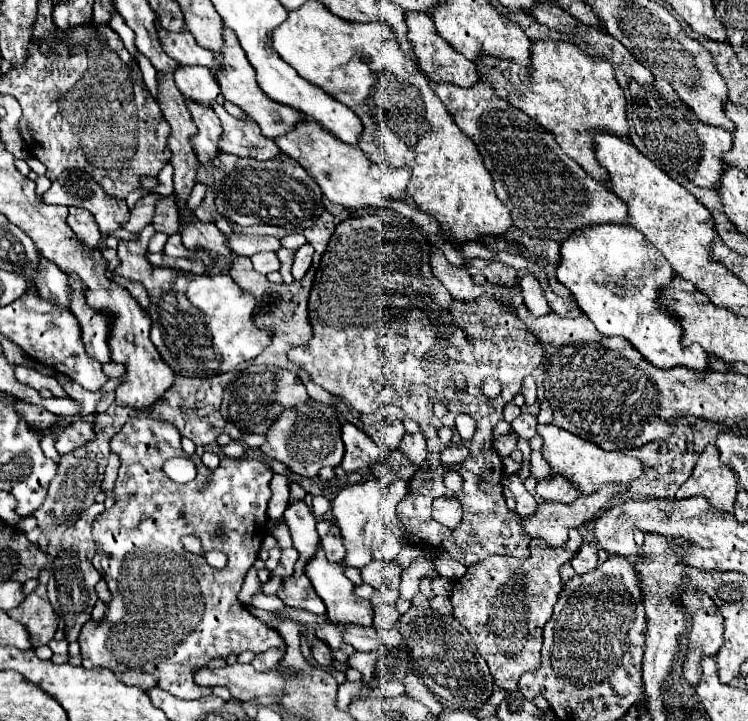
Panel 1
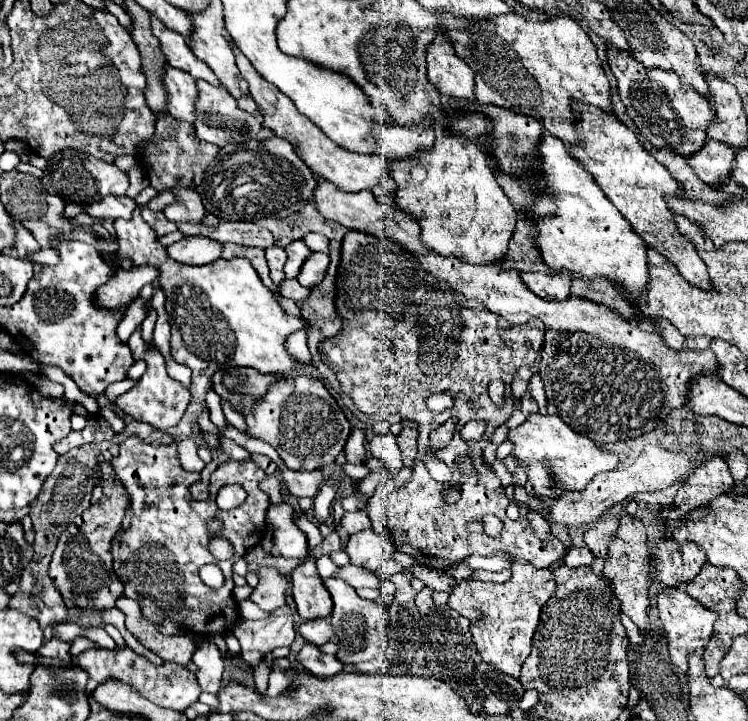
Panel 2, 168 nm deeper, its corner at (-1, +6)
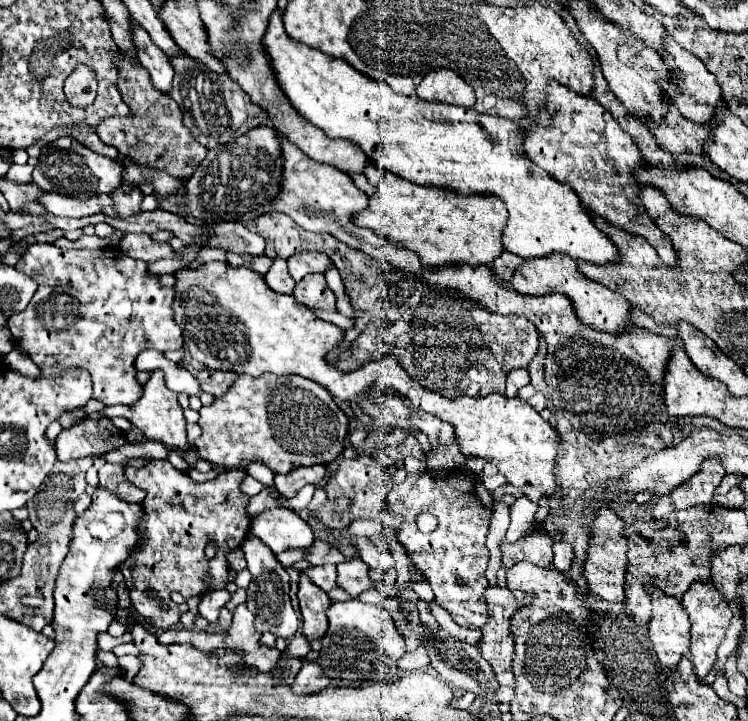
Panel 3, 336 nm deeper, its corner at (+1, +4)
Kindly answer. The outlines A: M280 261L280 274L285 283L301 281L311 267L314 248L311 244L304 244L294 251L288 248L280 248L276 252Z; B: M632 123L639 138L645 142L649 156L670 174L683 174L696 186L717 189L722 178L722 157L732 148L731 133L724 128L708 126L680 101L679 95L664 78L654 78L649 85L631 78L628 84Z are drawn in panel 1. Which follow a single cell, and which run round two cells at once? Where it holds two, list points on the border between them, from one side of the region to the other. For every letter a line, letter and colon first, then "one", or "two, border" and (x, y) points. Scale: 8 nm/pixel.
A: two, border (296, 251), (290, 268), (290, 274), (294, 280)
B: one

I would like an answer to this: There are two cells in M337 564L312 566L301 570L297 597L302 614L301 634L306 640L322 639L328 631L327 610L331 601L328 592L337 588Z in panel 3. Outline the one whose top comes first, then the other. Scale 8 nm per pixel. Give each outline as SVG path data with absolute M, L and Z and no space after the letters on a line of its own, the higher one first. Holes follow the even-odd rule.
M337 564L313 565L311 568L301 570L301 573L304 573L315 586L324 590L324 592L328 593L333 588L337 588Z
M301 573L299 580L297 597L302 614L301 634L311 643L312 640L322 639L328 631L327 610L331 601L328 593L315 586L304 573Z

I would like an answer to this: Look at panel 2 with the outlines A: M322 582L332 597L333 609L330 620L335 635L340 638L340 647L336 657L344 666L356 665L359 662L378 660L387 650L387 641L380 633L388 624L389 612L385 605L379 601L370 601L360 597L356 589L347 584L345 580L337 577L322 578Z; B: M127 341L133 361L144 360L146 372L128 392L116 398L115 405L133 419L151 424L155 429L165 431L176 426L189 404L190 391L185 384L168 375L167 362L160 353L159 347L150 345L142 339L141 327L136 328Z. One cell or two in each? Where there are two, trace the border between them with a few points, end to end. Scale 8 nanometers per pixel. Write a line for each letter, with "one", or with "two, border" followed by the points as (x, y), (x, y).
A: one
B: one

